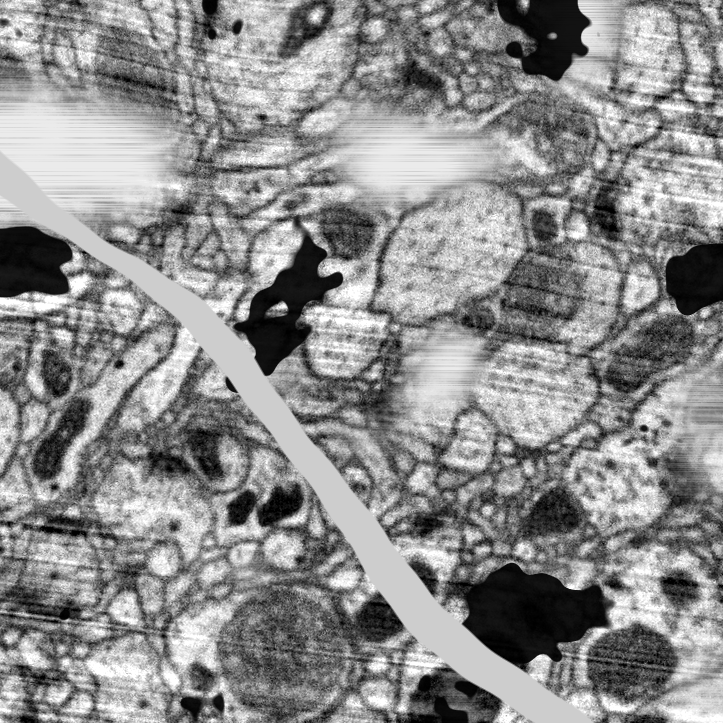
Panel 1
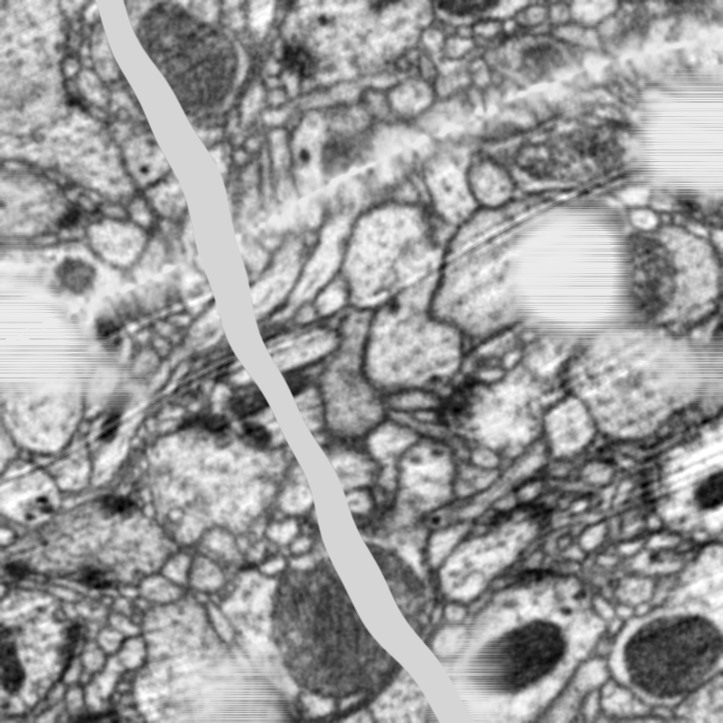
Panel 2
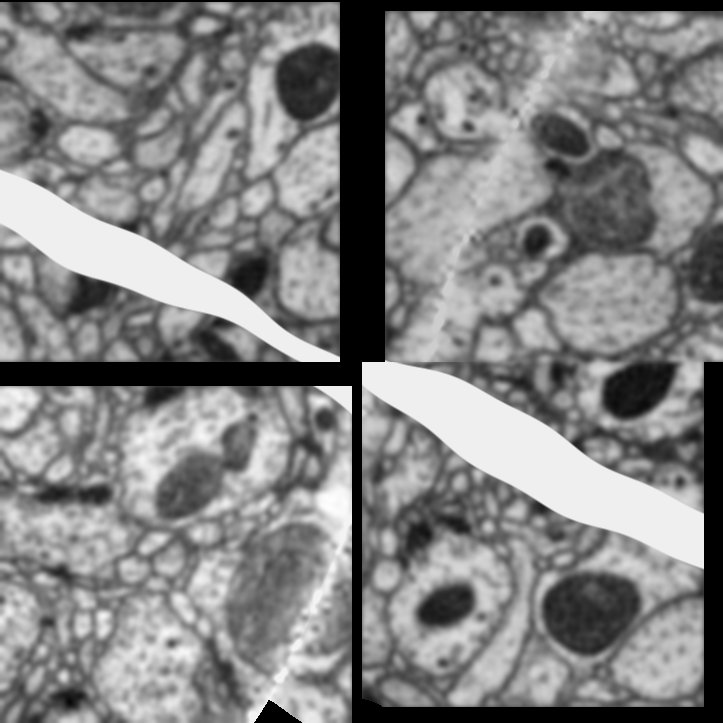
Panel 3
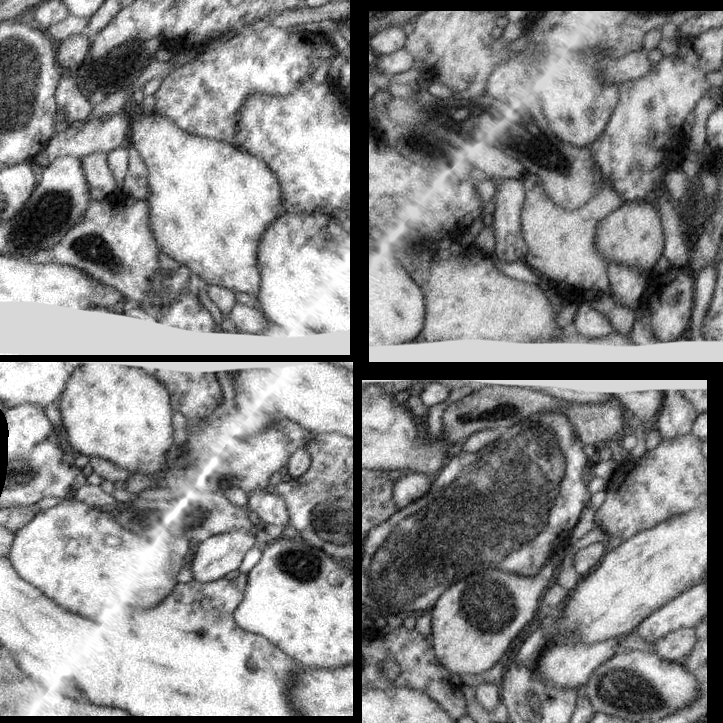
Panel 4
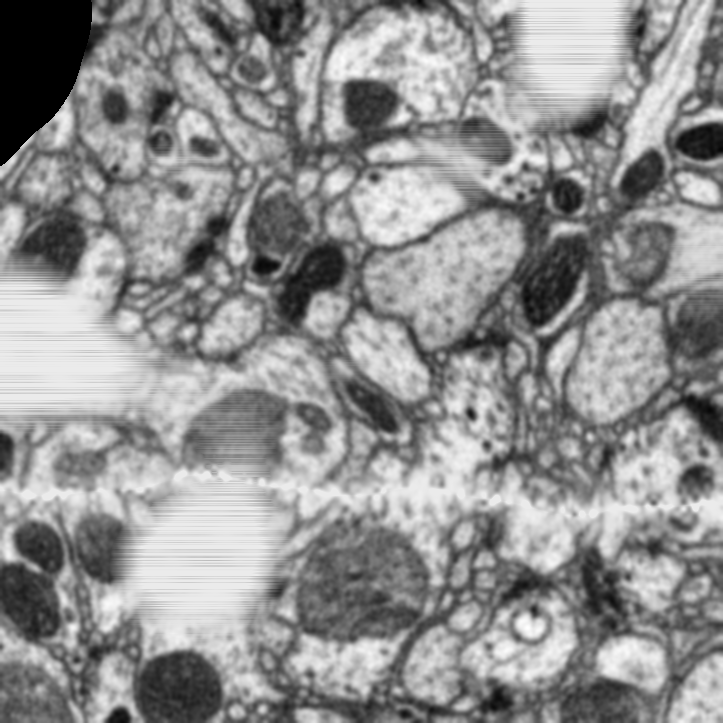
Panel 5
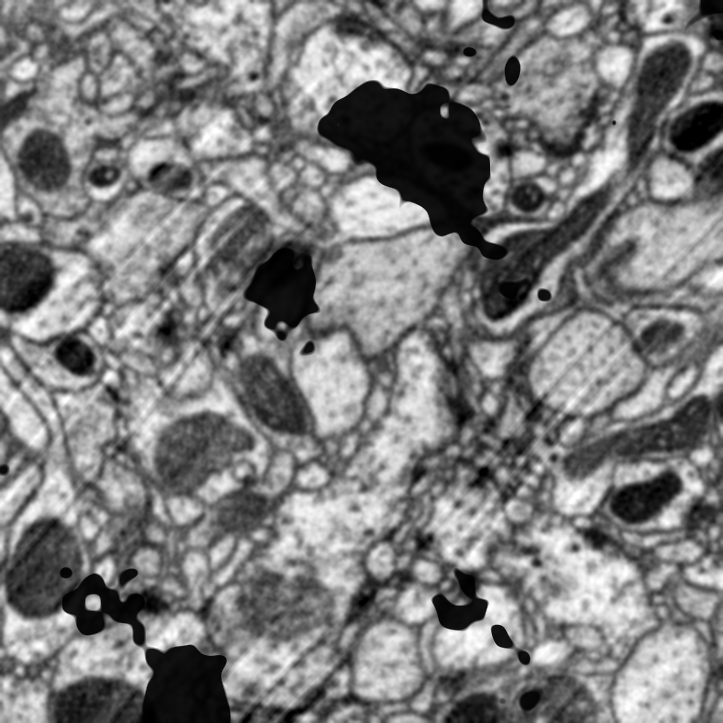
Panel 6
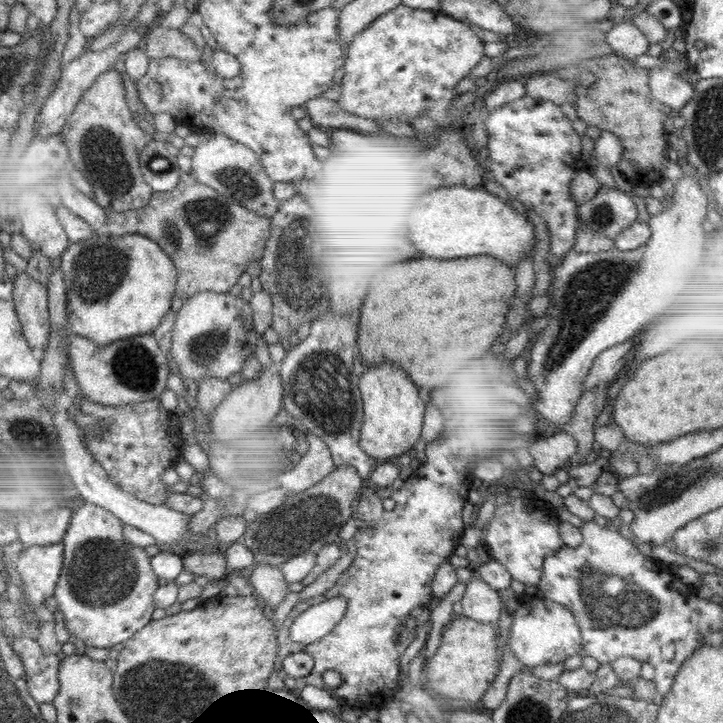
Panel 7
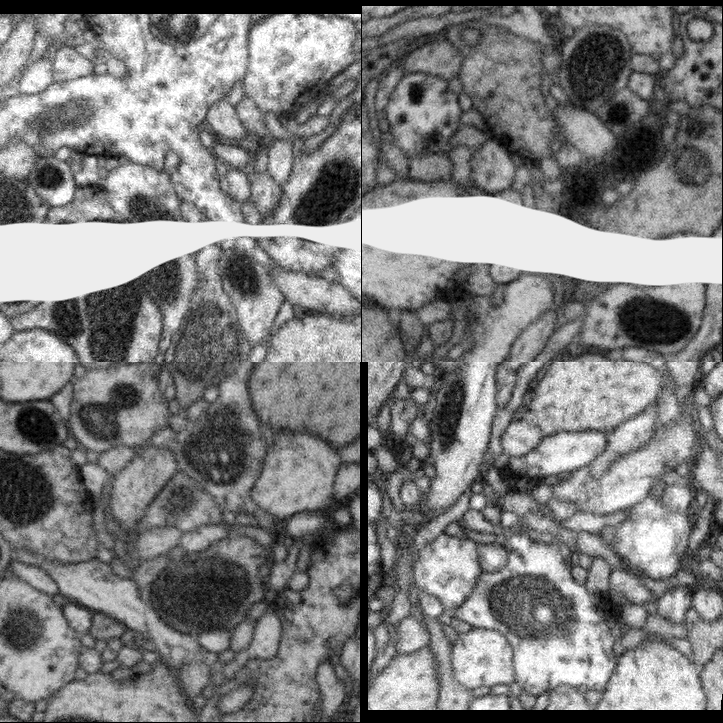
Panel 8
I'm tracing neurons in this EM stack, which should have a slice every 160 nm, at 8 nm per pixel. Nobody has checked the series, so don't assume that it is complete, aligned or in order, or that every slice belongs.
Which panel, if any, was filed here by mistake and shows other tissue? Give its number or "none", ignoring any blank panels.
4

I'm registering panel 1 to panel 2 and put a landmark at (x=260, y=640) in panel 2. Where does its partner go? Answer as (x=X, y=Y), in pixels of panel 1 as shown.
(x=198, y=668)

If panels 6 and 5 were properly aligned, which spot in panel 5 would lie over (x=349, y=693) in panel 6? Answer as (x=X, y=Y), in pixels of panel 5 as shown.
(x=404, y=691)

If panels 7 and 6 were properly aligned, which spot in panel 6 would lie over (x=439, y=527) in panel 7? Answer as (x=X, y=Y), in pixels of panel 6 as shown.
(x=375, y=524)

